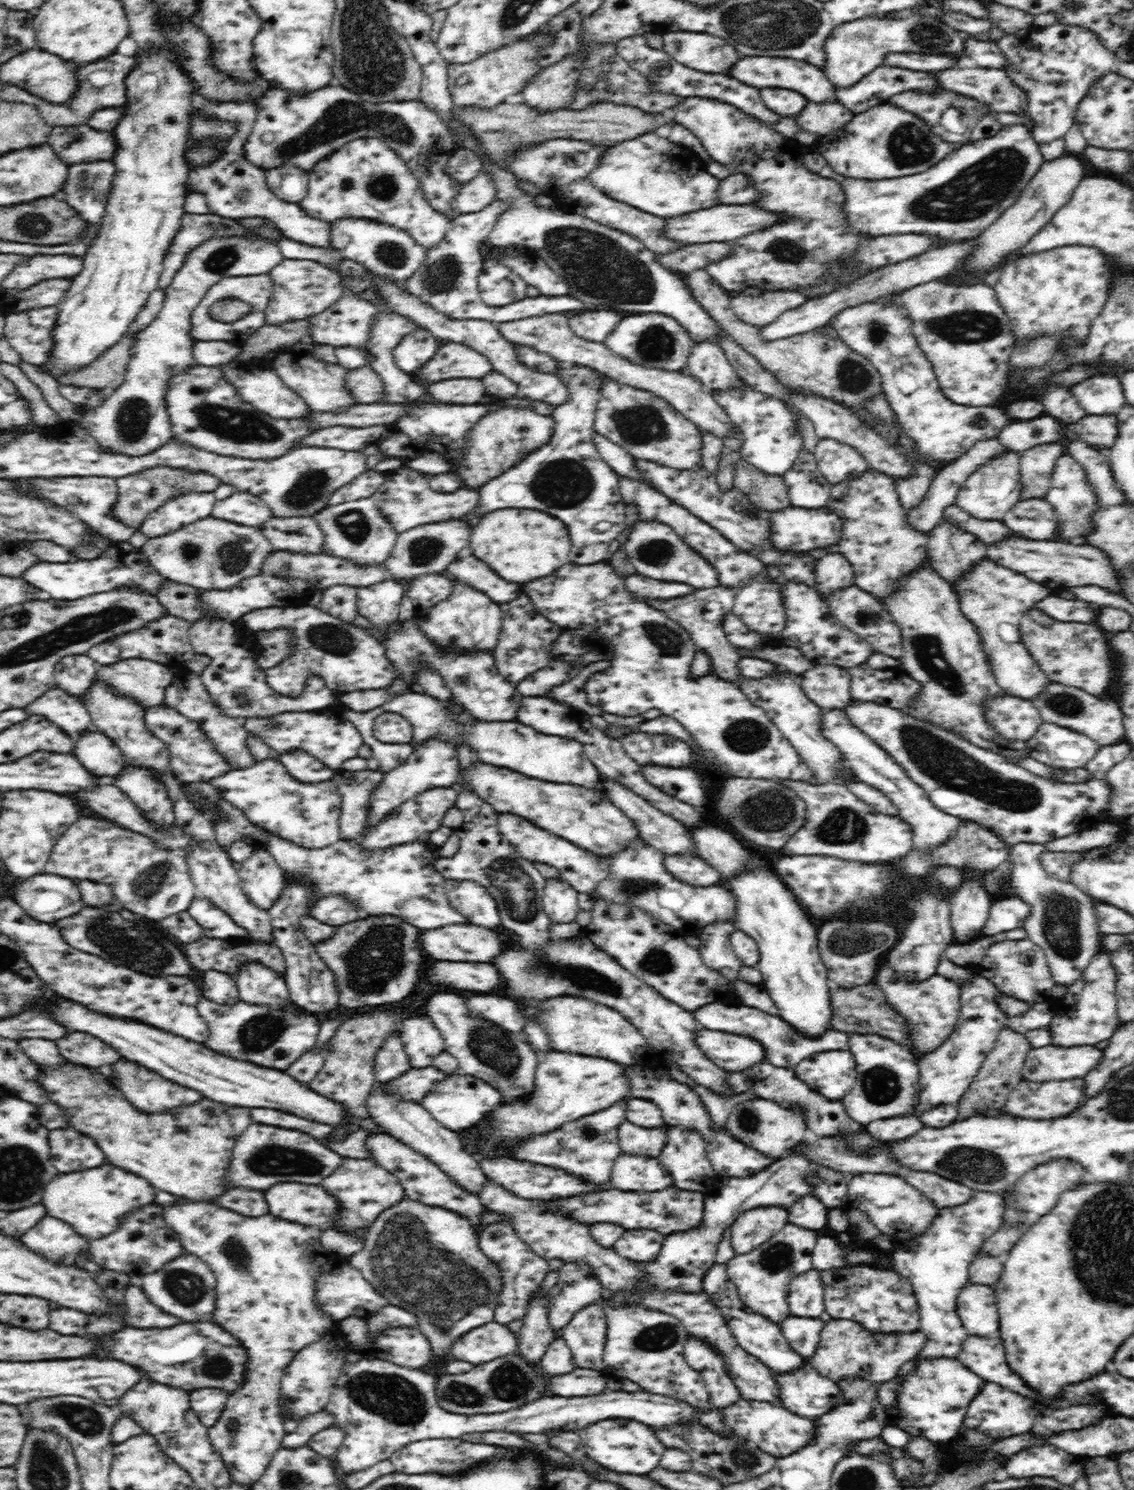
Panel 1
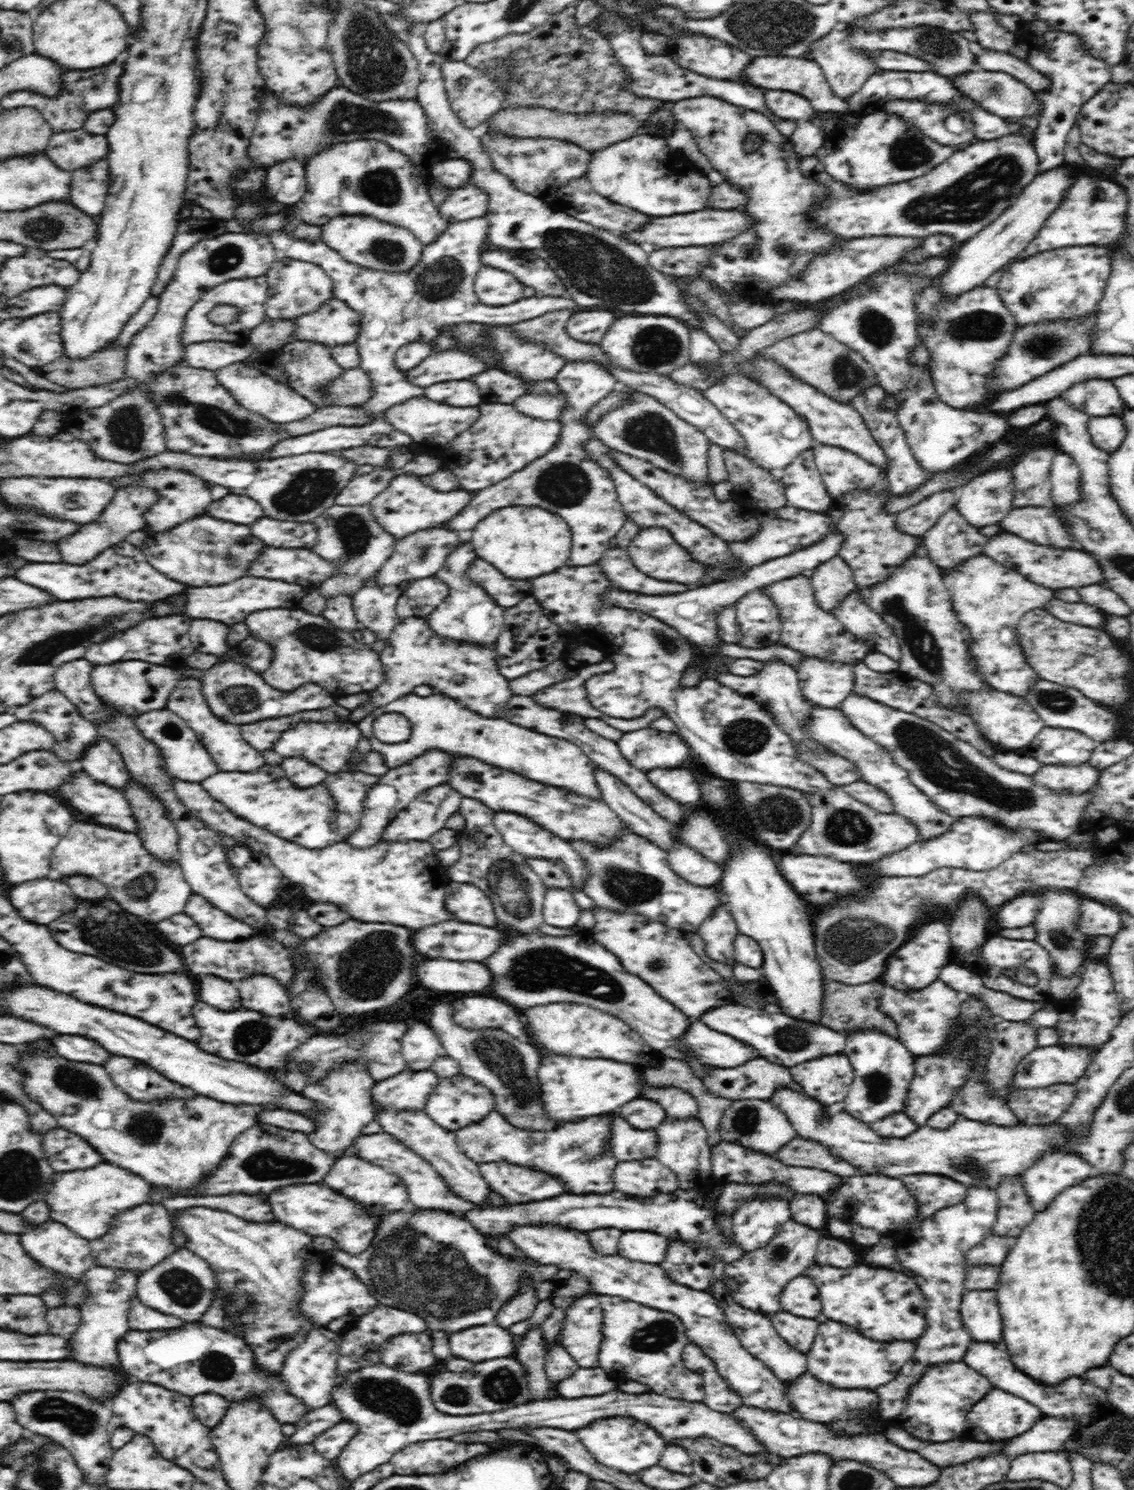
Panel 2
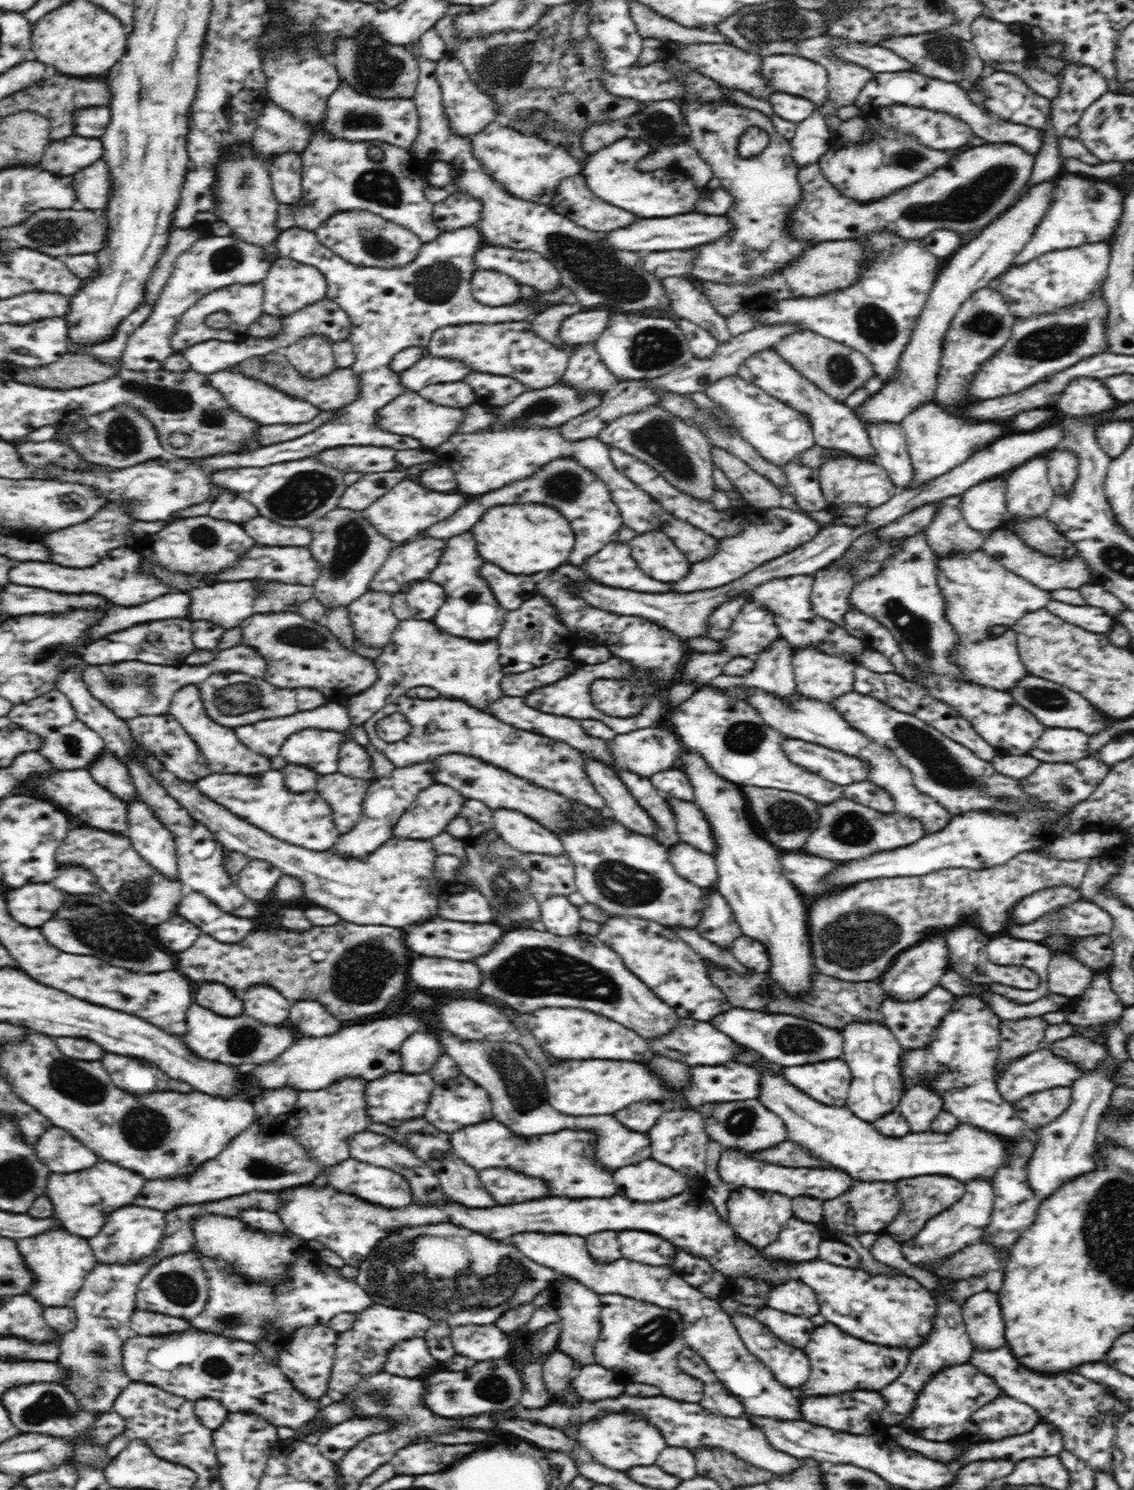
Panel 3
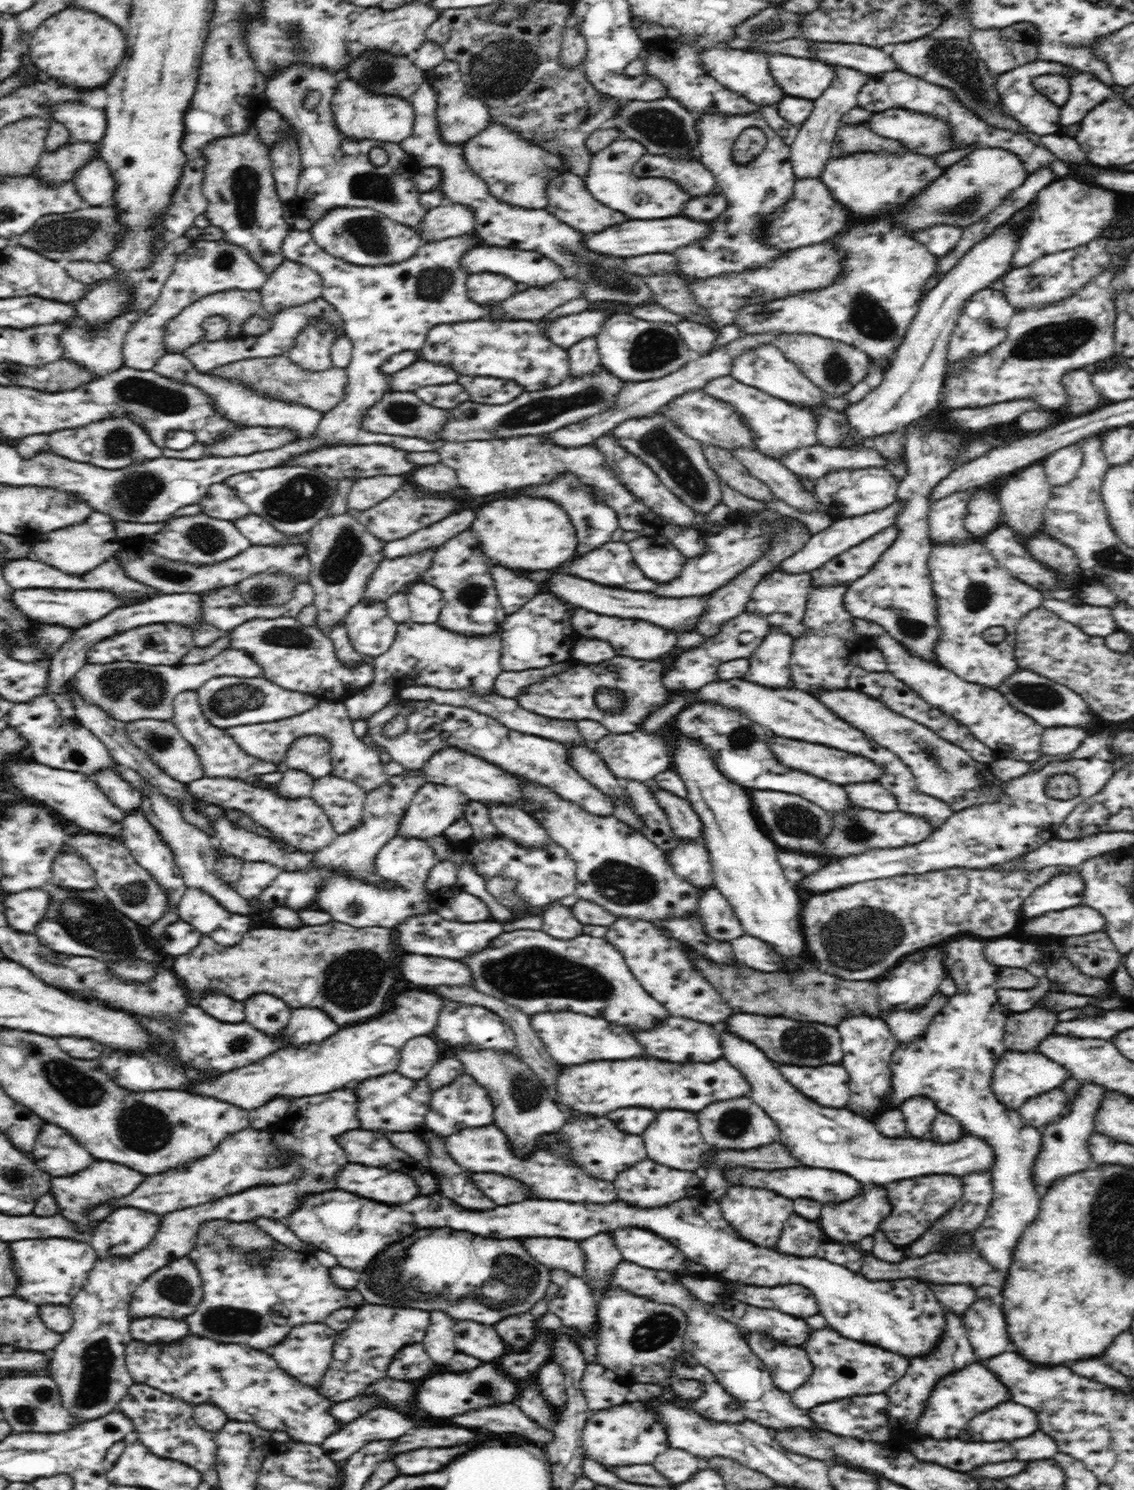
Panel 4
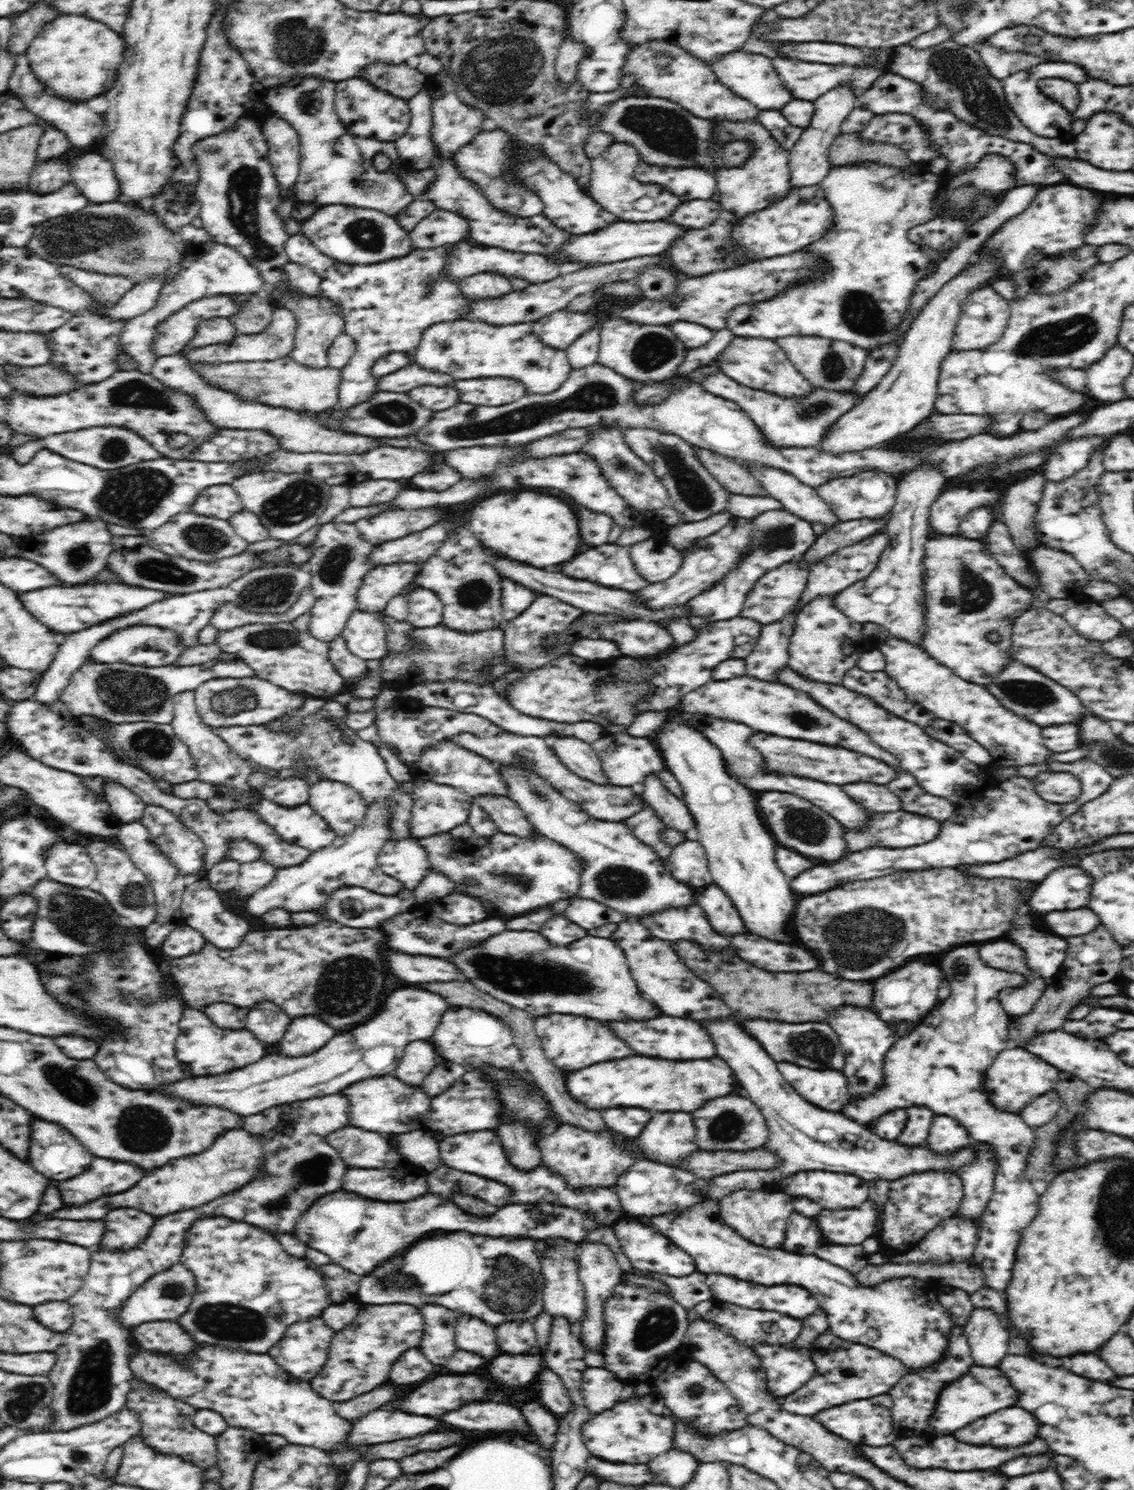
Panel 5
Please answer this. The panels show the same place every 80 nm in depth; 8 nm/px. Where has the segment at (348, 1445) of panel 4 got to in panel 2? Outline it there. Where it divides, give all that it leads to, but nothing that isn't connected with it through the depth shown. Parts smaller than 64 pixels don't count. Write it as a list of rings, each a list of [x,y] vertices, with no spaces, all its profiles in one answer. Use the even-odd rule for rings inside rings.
[[[340,1422],[332,1429],[326,1430],[314,1440],[316,1451],[324,1458],[335,1461],[343,1452],[342,1448],[350,1442],[350,1438],[358,1432],[358,1426],[352,1422]]]

